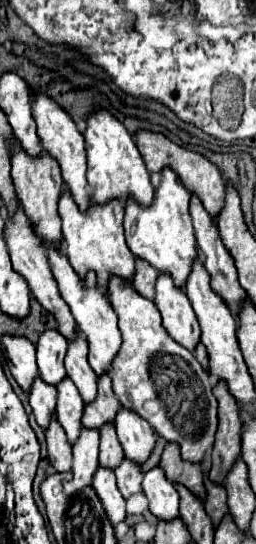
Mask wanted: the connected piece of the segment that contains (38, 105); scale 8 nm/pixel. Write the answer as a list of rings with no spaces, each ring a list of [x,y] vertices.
[[[35,94],[31,106],[33,106],[33,118],[37,122],[37,134],[41,138],[43,150],[47,154],[51,154],[51,158],[57,160],[57,164],[61,168],[61,174],[63,174],[63,180],[65,180],[75,204],[79,206],[81,212],[85,212],[91,206],[91,196],[89,196],[87,178],[85,178],[87,152],[85,152],[85,142],[83,142],[81,132],[77,130],[71,116],[61,106],[57,106],[47,94]]]

